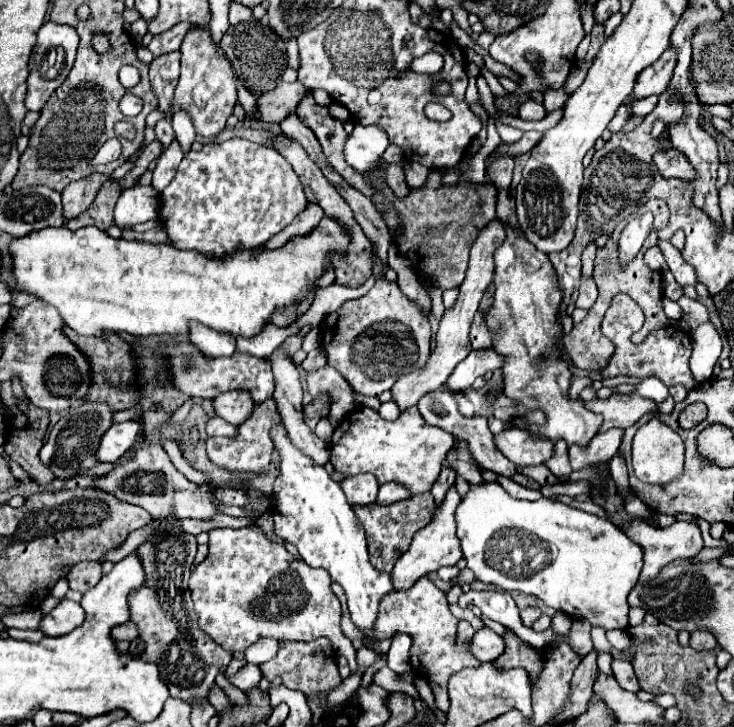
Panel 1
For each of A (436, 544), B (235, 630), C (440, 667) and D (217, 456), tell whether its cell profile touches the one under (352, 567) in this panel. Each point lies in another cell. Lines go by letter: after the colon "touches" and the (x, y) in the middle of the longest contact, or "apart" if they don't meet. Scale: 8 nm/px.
A: touches (392, 581)
B: touches (318, 567)
C: touches (377, 609)
D: touches (272, 437)

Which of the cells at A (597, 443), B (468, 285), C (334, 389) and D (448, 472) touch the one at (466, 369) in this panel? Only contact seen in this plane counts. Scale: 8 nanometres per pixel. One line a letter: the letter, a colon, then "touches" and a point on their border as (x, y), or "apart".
A: apart
B: touches (457, 364)
C: apart
D: apart

